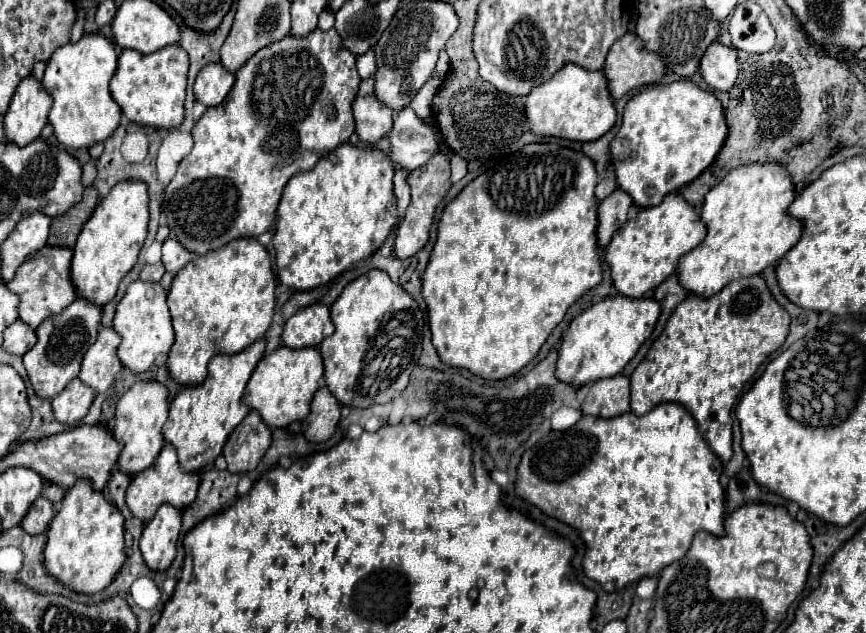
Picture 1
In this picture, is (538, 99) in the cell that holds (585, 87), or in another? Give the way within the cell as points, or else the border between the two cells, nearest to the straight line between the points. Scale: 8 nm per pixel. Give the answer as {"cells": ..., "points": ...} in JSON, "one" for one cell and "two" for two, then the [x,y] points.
{"cells":"one","points":[[577,84]]}

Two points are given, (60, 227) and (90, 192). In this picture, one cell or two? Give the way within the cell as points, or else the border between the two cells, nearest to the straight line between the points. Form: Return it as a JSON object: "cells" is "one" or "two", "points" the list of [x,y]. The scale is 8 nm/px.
{"cells":"one","points":[[66,226]]}

